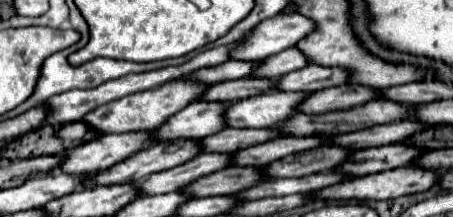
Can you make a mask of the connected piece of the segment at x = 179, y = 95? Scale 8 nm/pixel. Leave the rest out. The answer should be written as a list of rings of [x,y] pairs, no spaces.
[[[172,80],[172,82],[166,82],[166,84],[156,86],[152,90],[144,90],[140,94],[130,94],[128,98],[120,98],[116,102],[108,102],[104,106],[98,106],[96,110],[92,110],[92,114],[86,114],[82,120],[98,136],[126,134],[126,132],[136,132],[136,130],[156,130],[170,116],[174,116],[176,112],[180,112],[182,108],[192,104],[204,92],[204,88],[206,88],[204,84],[186,82],[186,80]]]

